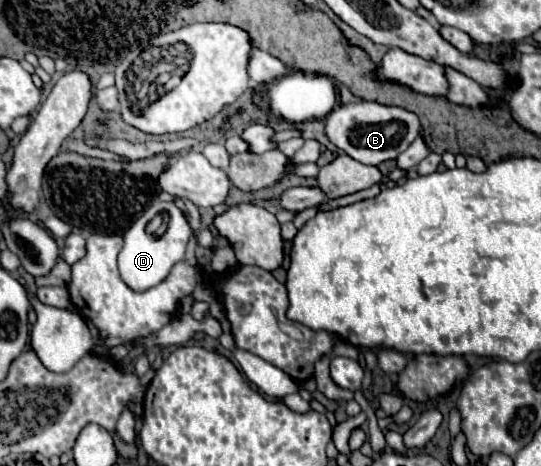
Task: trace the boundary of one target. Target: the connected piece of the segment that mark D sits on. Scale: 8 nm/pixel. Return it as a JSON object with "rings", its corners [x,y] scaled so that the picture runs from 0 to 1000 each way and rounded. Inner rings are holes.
{"rings":[[[290,431],[231,500],[231,526],[227,526],[227,539],[220,543],[220,582],[224,582],[227,603],[250,624],[268,624],[275,616],[287,616],[312,590],[316,573],[342,552],[349,509],[353,509],[353,487],[349,487],[346,461],[323,436],[294,436]],[[294,457],[309,457],[312,479],[309,479],[309,496],[298,509],[287,509],[287,504],[272,500],[268,487]]]}

